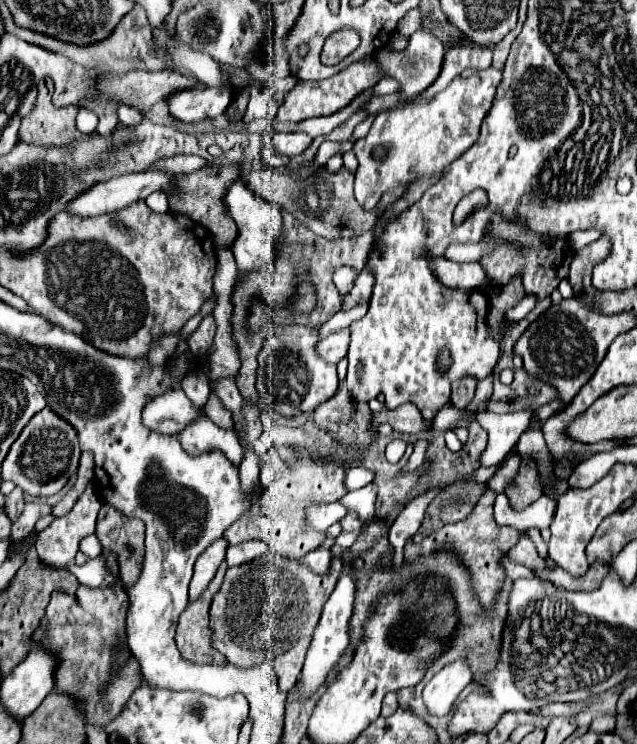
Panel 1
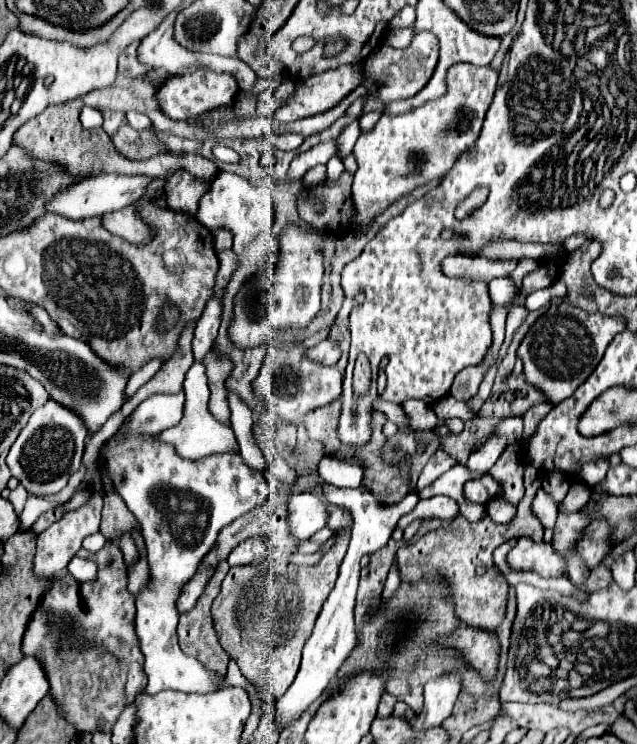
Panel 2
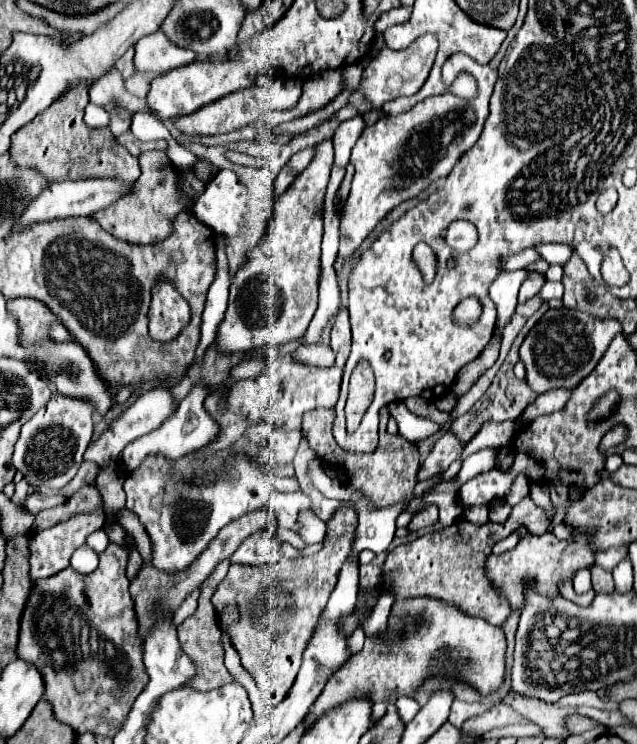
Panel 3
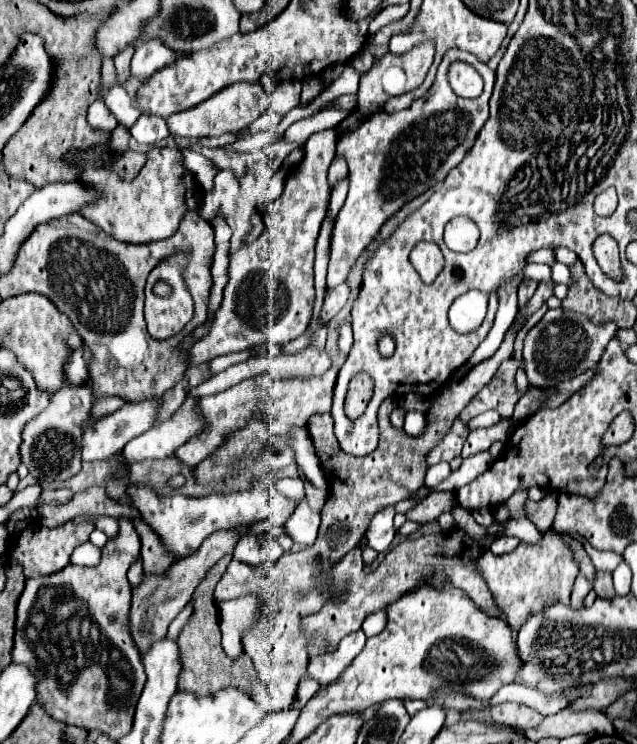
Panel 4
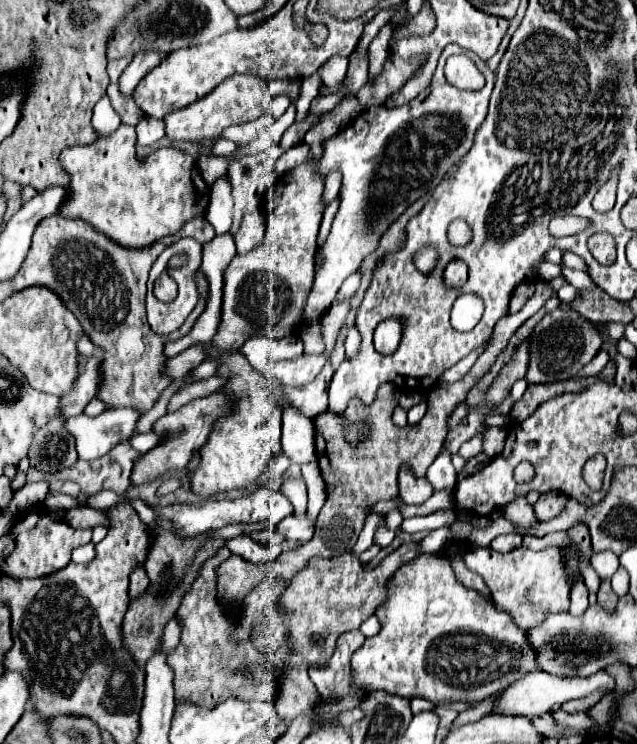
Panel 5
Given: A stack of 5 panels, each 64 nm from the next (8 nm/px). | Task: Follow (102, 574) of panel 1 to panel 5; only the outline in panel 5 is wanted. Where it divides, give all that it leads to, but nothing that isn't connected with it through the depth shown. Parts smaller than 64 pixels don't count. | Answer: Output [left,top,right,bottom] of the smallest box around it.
[71,542,95,564]

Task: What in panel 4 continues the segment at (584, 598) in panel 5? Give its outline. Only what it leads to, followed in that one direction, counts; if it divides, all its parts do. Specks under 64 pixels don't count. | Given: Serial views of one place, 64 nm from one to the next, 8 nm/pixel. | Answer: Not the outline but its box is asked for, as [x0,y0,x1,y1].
[572,574,592,608]

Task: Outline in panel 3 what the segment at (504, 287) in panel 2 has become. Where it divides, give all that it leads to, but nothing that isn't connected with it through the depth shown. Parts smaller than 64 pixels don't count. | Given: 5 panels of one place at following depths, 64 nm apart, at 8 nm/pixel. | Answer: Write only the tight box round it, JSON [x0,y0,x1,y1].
[490,270,528,330]

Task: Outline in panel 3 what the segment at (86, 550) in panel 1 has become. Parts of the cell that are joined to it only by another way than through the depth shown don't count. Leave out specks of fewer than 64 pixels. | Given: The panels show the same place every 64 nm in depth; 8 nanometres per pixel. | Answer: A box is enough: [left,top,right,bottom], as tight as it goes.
[86,530,108,552]

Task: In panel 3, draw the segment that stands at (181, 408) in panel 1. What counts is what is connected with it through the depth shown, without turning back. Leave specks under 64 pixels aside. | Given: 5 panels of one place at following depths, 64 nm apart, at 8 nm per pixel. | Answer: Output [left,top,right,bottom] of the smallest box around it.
[84,388,178,466]

